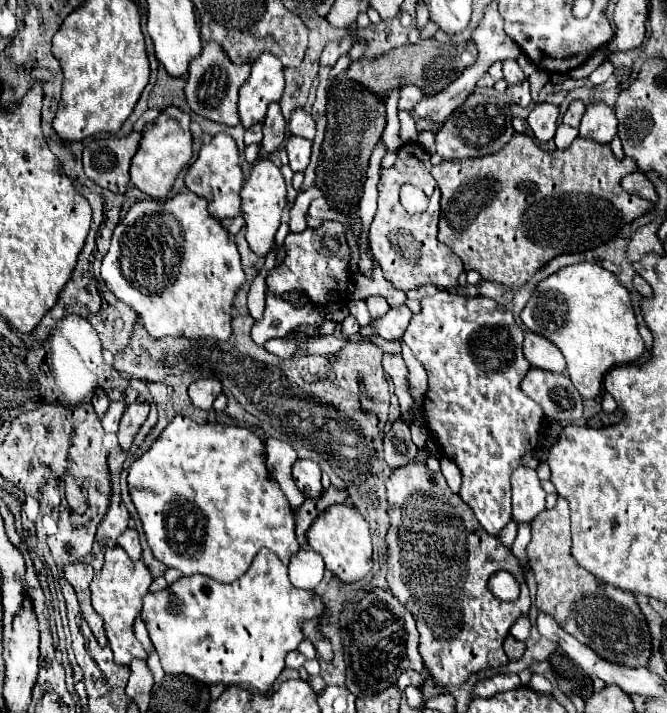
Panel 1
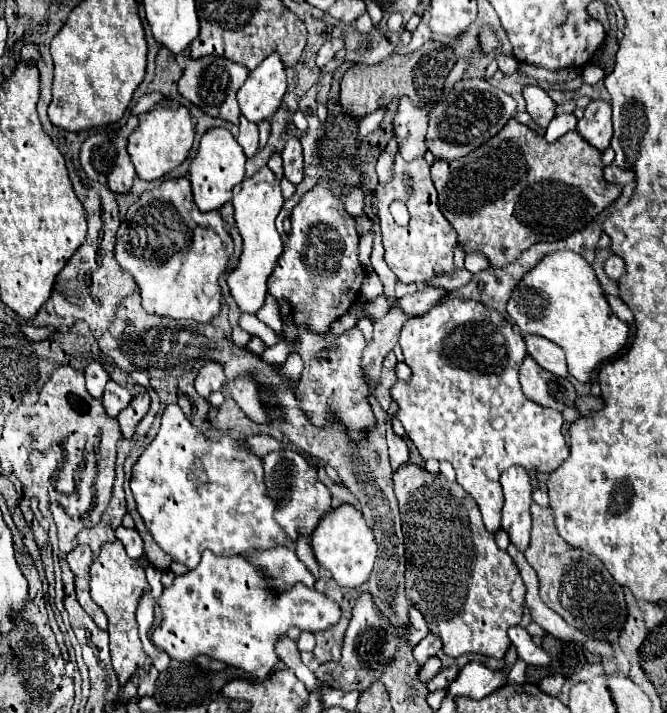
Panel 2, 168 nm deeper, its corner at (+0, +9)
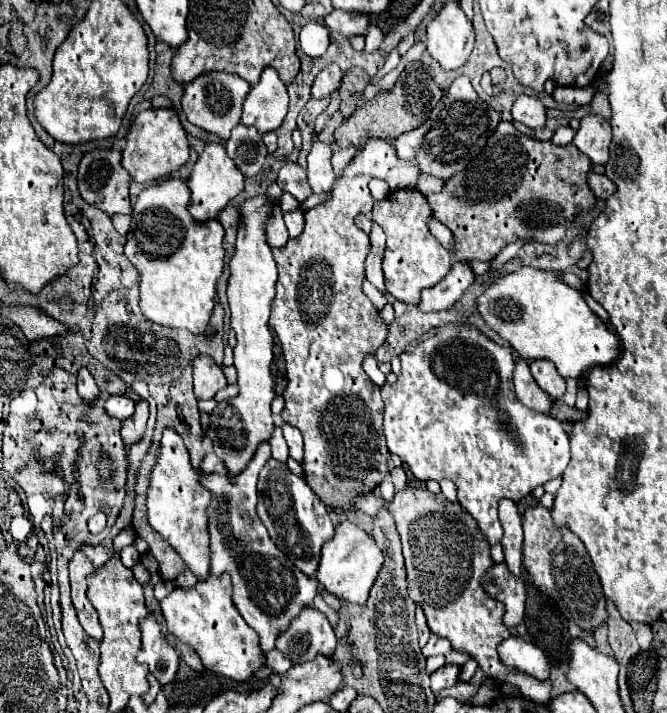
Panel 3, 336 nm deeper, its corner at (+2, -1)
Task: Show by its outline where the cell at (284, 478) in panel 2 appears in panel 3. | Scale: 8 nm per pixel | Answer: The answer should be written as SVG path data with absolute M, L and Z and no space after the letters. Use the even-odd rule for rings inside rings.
M270 458L258 476L258 516L268 528L274 544L294 562L298 570L312 576L318 570L320 550L334 536L334 524L326 506L308 488L308 484L292 474L286 464Z

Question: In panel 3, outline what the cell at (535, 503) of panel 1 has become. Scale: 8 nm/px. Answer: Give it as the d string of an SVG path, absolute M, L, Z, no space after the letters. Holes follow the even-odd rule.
M500 500L500 522L504 526L504 538L502 538L502 550L504 550L504 562L508 570L516 576L522 572L522 518L518 514L518 506L512 500Z

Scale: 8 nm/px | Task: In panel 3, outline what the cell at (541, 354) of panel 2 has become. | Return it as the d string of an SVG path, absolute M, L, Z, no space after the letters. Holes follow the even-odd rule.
M530 362L528 364L530 370L532 370L532 376L536 380L536 384L552 398L552 400L558 400L564 396L566 392L566 384L564 384L564 378L558 374L558 370L554 368L552 362Z

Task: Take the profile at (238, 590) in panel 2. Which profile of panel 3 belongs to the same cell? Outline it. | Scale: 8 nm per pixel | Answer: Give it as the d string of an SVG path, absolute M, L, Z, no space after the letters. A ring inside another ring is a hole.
M224 574L222 578L210 576L198 582L194 588L174 588L160 602L162 616L166 620L168 632L180 642L192 646L206 670L228 676L238 682L252 680L252 674L262 668L262 650L258 644L258 634L246 626L232 602L232 582Z

